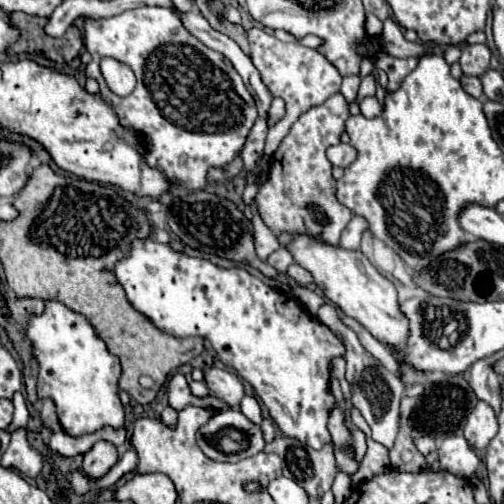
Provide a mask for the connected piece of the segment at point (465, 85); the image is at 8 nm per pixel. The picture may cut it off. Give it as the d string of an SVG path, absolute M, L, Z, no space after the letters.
M462 77L460 79L460 83L462 83L462 89L468 93L468 95L472 95L474 99L484 99L482 97L482 83L480 83L480 79L478 77Z

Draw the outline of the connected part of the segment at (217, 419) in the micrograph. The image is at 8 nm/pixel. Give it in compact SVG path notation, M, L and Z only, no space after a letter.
M238 409L218 411L198 431L200 449L214 461L242 461L264 449L262 431Z

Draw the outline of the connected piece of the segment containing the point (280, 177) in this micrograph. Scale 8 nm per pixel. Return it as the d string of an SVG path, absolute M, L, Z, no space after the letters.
M336 93L326 103L300 115L274 151L270 175L256 195L260 217L274 235L282 231L306 233L318 241L338 245L340 233L352 219L352 213L336 199L336 181L332 177L332 163L326 157L326 149L340 143L348 117L348 103Z

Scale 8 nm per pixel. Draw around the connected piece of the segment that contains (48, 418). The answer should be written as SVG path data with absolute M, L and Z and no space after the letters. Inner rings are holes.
M44 399L42 401L42 411L40 411L40 417L44 421L46 427L50 427L52 431L60 431L60 423L58 423L58 415L56 415L56 407L54 407L54 401L52 399Z

